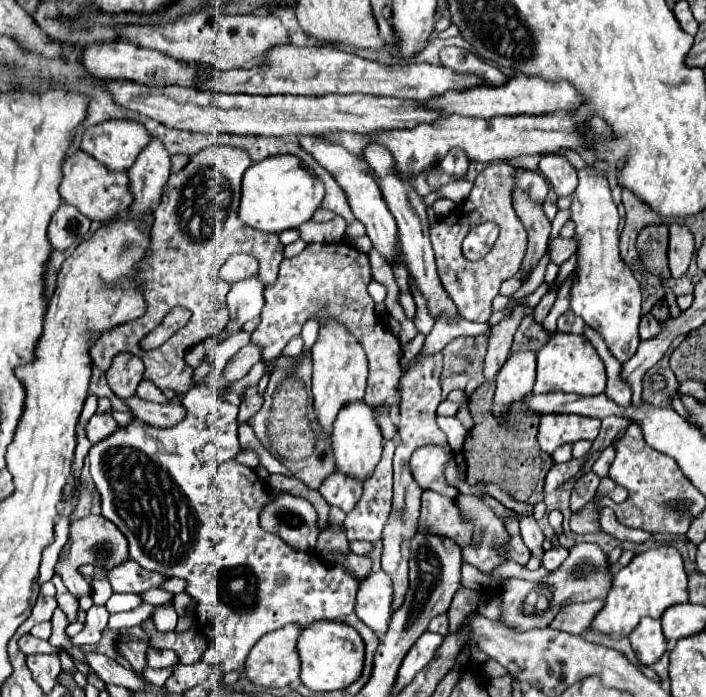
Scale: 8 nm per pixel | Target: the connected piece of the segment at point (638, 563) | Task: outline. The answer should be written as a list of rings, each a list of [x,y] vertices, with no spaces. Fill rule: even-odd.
[[[672,546],[652,548],[634,556],[626,568],[620,568],[614,574],[614,586],[606,598],[604,608],[596,614],[592,626],[606,634],[628,636],[640,618],[660,618],[666,608],[682,602],[688,602],[688,580],[680,552]]]

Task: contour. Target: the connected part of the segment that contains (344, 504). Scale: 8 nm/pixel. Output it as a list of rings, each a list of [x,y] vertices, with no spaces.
[[[334,470],[318,488],[318,492],[324,496],[324,500],[330,506],[338,506],[344,512],[350,512],[356,502],[358,496],[362,494],[362,482],[358,478],[352,478],[340,470]]]

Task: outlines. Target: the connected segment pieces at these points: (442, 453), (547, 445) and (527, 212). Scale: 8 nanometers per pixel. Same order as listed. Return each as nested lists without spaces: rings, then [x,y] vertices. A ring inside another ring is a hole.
[[[426,444],[412,454],[410,468],[420,488],[424,490],[428,488],[452,498],[458,494],[452,486],[446,484],[446,478],[444,478],[444,470],[446,470],[446,464],[450,462],[450,456],[452,456],[450,450],[438,444]]]
[[[542,414],[538,444],[544,452],[552,454],[562,444],[578,440],[594,440],[600,430],[600,420],[578,414]]]
[[[514,188],[512,192],[514,210],[528,232],[528,250],[522,262],[524,270],[534,270],[538,260],[544,256],[548,248],[548,236],[550,236],[550,220],[542,212],[542,204],[534,202],[526,190]]]

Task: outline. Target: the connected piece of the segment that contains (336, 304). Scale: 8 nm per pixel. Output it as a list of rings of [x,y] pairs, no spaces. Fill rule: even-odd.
[[[308,244],[298,256],[286,258],[280,266],[274,284],[264,288],[264,308],[261,322],[252,333],[252,342],[262,348],[262,360],[272,360],[280,356],[286,342],[300,334],[304,322],[314,316],[320,324],[328,318],[336,318],[346,324],[346,328],[358,338],[364,352],[368,354],[368,388],[366,402],[376,408],[384,404],[390,396],[396,396],[400,382],[400,342],[386,324],[374,312],[374,300],[368,294],[368,284],[372,280],[368,254],[358,252],[352,244]]]

